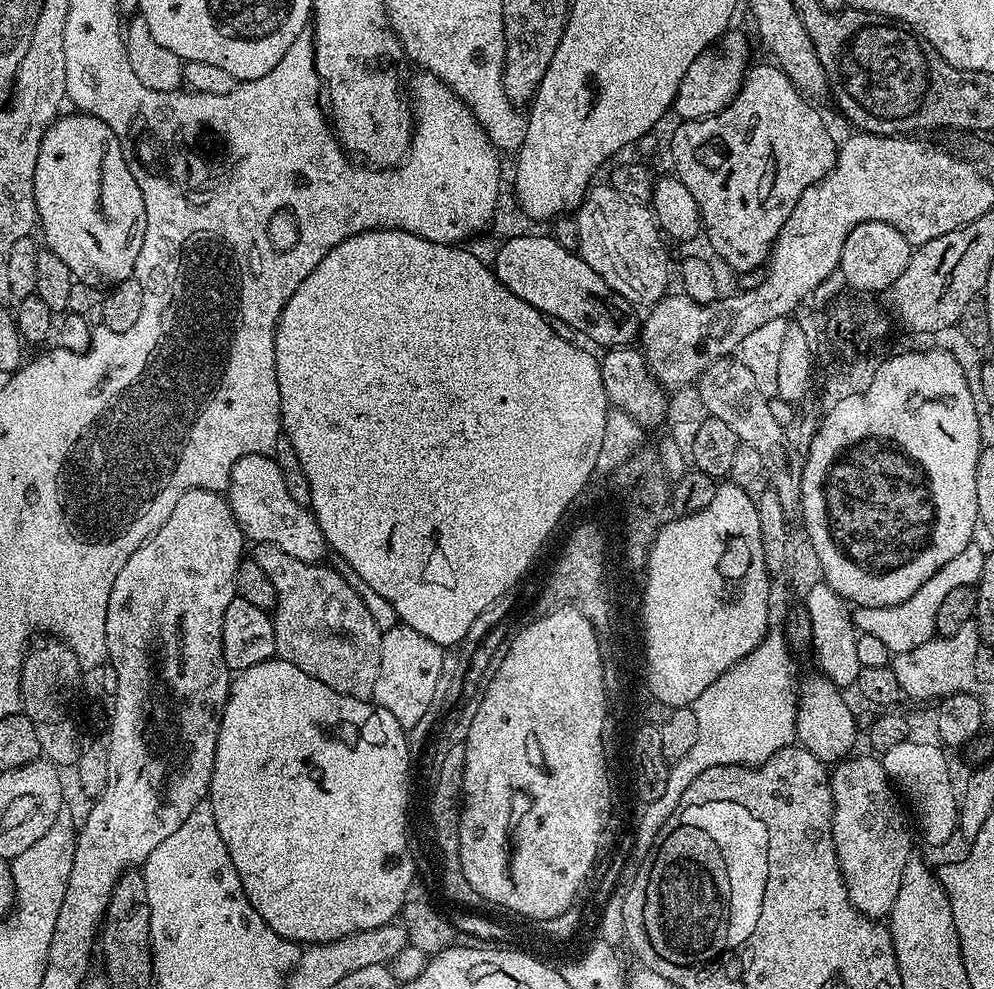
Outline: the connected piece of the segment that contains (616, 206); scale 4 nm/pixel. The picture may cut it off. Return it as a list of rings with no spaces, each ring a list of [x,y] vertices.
[[[596,186],[588,192],[574,221],[581,239],[579,256],[622,298],[637,306],[651,306],[664,299],[674,268],[668,265],[666,237],[647,203],[623,196],[611,186]]]

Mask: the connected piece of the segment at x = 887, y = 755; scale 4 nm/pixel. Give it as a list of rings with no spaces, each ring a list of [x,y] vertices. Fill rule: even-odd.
[[[915,738],[898,742],[898,746],[890,746],[890,750],[882,754],[882,763],[889,781],[903,782],[918,802],[922,827],[928,831],[928,837],[930,837],[929,845],[933,845],[936,839],[952,833],[954,810],[950,784],[954,778],[953,775],[948,775],[948,760],[943,754],[945,755],[939,743],[923,744]]]

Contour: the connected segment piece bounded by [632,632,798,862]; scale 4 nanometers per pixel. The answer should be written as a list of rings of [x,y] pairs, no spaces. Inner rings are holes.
[[[769,633],[756,649],[742,658],[742,662],[726,670],[722,678],[710,682],[710,686],[706,686],[706,690],[698,694],[698,698],[690,706],[694,718],[698,718],[698,738],[694,741],[690,754],[669,767],[662,798],[650,802],[639,813],[636,841],[632,844],[633,861],[642,861],[646,854],[650,854],[650,846],[654,846],[658,830],[666,826],[666,818],[674,814],[682,794],[686,794],[686,788],[698,774],[723,764],[761,764],[796,740],[798,675],[796,676],[796,660],[791,651],[793,649],[783,633]]]

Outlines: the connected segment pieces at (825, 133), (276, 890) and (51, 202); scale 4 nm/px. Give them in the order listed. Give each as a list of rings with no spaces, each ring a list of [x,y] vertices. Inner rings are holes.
[[[772,62],[767,63],[760,64],[757,68],[755,66],[748,68],[747,76],[740,92],[725,109],[722,109],[721,112],[714,116],[706,117],[702,120],[683,121],[680,124],[681,128],[672,136],[672,160],[676,163],[675,175],[684,183],[686,190],[690,190],[690,194],[694,194],[694,198],[700,206],[703,231],[706,236],[708,232],[709,242],[716,247],[717,254],[736,271],[736,274],[755,272],[769,259],[776,241],[780,238],[780,231],[786,222],[786,218],[790,218],[798,198],[802,198],[802,190],[806,190],[806,186],[818,182],[836,165],[838,140],[832,137],[832,132],[828,129],[827,122],[820,117],[819,110],[812,105],[815,103],[797,88],[796,83],[779,66]]]
[[[273,658],[250,666],[233,679],[228,701],[218,730],[218,750],[214,750],[214,774],[208,787],[207,803],[214,810],[214,826],[226,842],[230,862],[238,870],[242,890],[258,910],[258,914],[282,938],[295,940],[301,946],[332,943],[354,935],[358,931],[374,930],[393,923],[403,913],[404,901],[409,899],[412,879],[416,876],[416,864],[408,849],[408,775],[412,772],[414,757],[408,749],[406,729],[390,714],[390,710],[375,703],[350,698],[330,690],[326,682],[318,682],[306,670],[298,670],[294,662]]]
[[[61,115],[52,123],[50,130],[46,132],[46,138],[43,139],[42,150],[38,154],[38,166],[34,172],[34,198],[36,199],[38,228],[39,231],[44,231],[45,241],[43,240],[43,243],[46,245],[47,251],[58,254],[58,258],[62,258],[62,262],[66,262],[66,266],[70,266],[73,281],[108,290],[134,276],[138,254],[142,250],[146,238],[146,202],[142,202],[142,190],[138,190],[138,182],[134,182],[134,174],[130,174],[130,166],[126,162],[120,140],[114,134],[114,130],[110,130],[110,126],[106,126],[106,122],[102,122],[97,116],[75,115]]]

